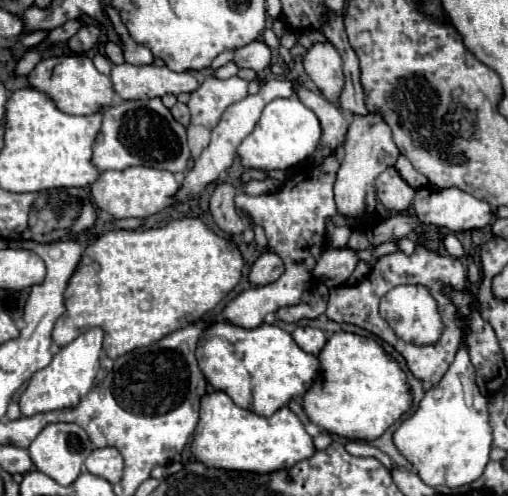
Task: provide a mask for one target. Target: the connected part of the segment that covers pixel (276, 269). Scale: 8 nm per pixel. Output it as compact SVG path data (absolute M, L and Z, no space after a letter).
M263 253L249 269L249 283L253 285L269 285L279 279L279 275L285 271L283 261L275 253Z

